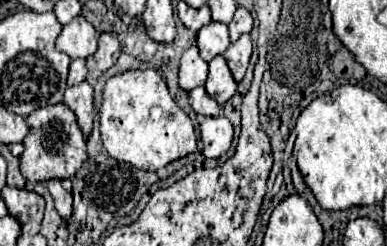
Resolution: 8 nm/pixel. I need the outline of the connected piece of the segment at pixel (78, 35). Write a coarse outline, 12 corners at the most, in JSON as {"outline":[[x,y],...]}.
{"outline":[[76,16],[56,38],[70,58],[96,52],[96,30]]}

